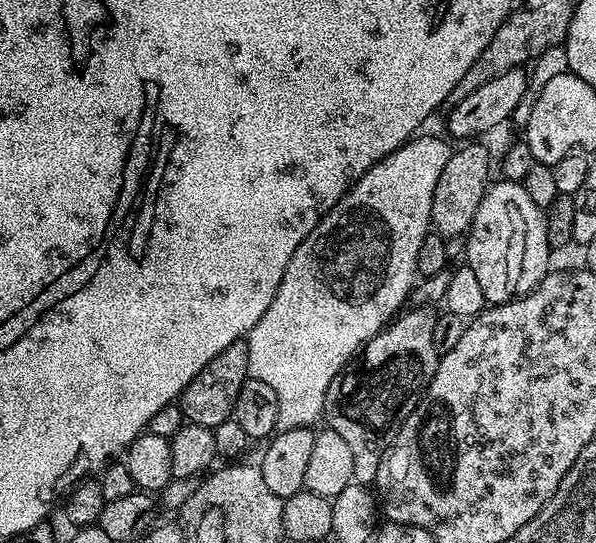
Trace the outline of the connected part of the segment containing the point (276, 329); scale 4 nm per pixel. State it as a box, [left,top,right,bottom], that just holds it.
[246,136,453,430]

